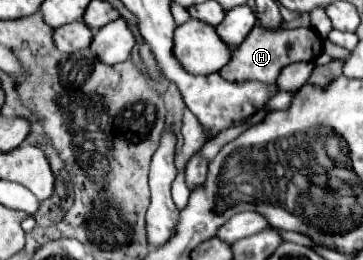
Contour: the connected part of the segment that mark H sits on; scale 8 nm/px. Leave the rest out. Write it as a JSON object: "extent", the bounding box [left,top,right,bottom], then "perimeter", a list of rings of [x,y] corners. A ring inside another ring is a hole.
{"extent":[218,24,322,84],"perimeter":[[[260,24],[246,36],[246,40],[234,50],[232,60],[218,72],[222,78],[230,82],[242,80],[260,80],[266,84],[274,84],[280,70],[294,62],[310,62],[322,54],[322,40],[312,28],[296,28],[296,30],[276,30],[268,32]]]}

